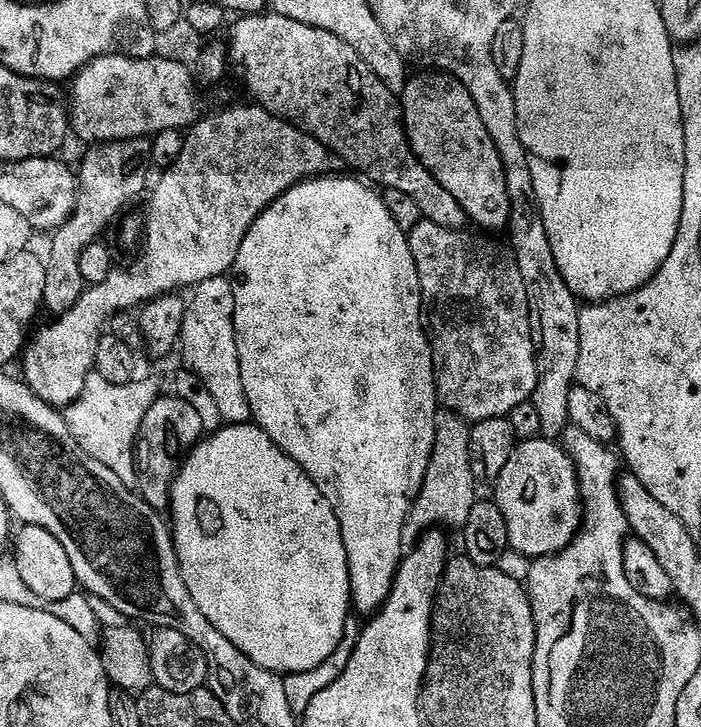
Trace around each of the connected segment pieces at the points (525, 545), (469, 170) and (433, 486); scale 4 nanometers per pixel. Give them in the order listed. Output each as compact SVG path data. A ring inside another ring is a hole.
M543 438L519 441L510 454L510 462L506 462L506 470L502 470L502 474L495 480L494 488L494 503L502 510L508 523L508 542L512 550L529 558L554 556L576 539L576 533L582 527L580 487L574 462L557 441Z
M436 70L416 75L402 93L404 133L414 154L439 184L458 198L458 206L466 210L477 229L507 229L512 207L502 158L490 130L486 130L486 122L482 122L482 114L478 114L478 106L474 106L474 98L470 98L470 90L460 80Z
M437 411L434 450L430 458L430 466L426 470L426 478L422 482L420 496L414 502L412 512L408 515L408 525L404 528L405 545L415 544L425 532L437 526L443 526L445 529L463 529L478 496L476 487L478 487L478 481L470 466L469 425L454 412Z

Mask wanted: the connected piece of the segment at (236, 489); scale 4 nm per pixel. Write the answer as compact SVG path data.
M255 422L246 424L230 424L220 427L216 432L205 435L200 443L184 457L180 472L176 476L176 481L172 484L172 499L170 501L170 513L172 512L172 520L170 516L170 531L172 533L173 541L176 545L176 557L180 563L180 573L186 582L186 586L190 590L190 598L196 604L196 610L199 615L202 615L213 624L230 642L234 642L234 646L238 646L238 650L242 650L242 654L246 654L246 658L250 658L258 666L262 666L267 672L275 672L277 674L289 674L294 672L304 672L314 670L315 667L322 666L324 662L332 654L334 654L336 647L340 644L346 620L350 615L350 601L352 598L352 583L348 577L348 555L346 554L346 546L342 546L342 530L338 526L338 518L334 514L334 510L326 502L326 498L322 494L322 490L318 490L318 486L313 480L308 477L306 470L302 470L302 466L298 466L298 462L294 462L294 458L290 458L283 452L278 445L270 438L270 434L263 432Z

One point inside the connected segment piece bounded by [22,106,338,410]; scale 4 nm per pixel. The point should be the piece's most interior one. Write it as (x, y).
(233, 167)

